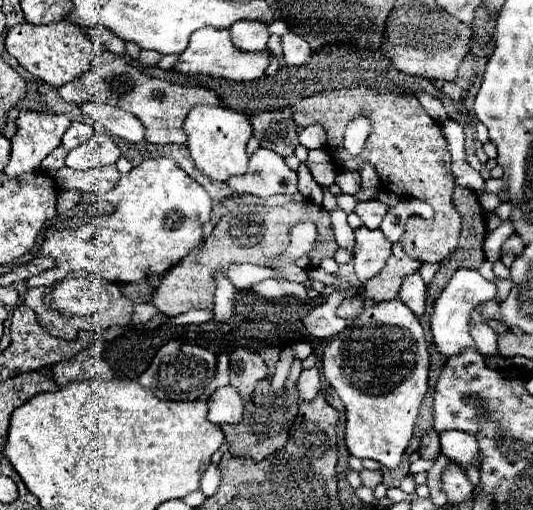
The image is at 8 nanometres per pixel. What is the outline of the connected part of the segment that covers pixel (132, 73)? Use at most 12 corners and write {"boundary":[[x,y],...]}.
{"boundary":[[104,51],[60,97],[136,115],[152,143],[186,143],[190,107],[212,89],[152,79]]}

